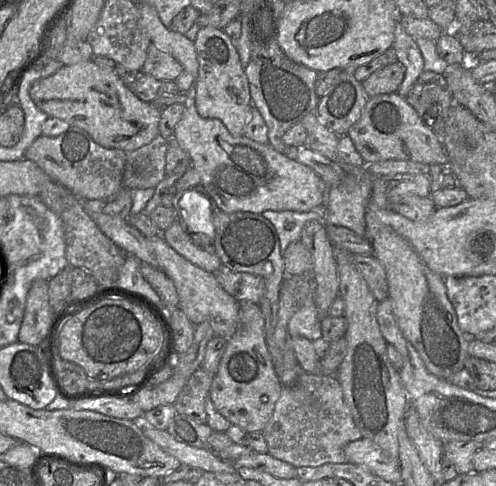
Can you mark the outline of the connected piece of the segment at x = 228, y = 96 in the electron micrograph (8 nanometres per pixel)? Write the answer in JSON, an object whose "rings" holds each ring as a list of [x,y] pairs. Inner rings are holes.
{"rings":[[[201,27],[195,40],[199,64],[196,78],[195,107],[202,118],[219,119],[234,137],[244,136],[252,110],[247,76],[235,43],[224,29]]]}

